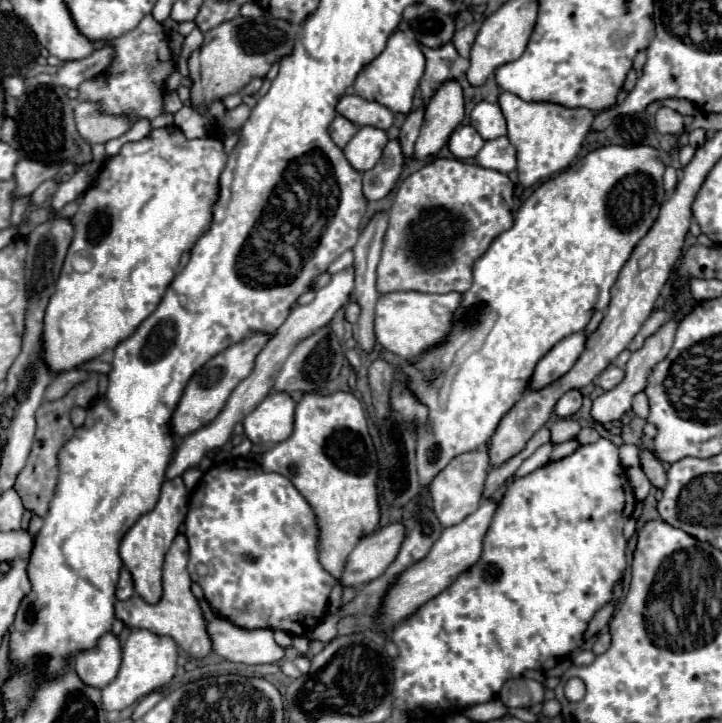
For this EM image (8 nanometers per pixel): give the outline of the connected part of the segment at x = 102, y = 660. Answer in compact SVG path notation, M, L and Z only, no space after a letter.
M106 633L94 649L80 651L74 657L74 669L86 685L94 685L96 689L104 689L114 681L120 669L120 641L116 635Z

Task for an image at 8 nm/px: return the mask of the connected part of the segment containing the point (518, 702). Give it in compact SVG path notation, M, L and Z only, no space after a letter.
M510 679L500 689L500 701L508 707L532 707L544 701L544 681L534 679Z

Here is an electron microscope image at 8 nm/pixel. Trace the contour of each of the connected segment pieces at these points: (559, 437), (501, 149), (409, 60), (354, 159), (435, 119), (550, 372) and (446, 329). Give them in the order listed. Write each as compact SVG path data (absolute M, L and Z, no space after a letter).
M560 419L556 421L556 425L552 425L552 445L560 445L564 441L570 441L570 439L576 439L578 433L580 433L580 423L574 421L574 419Z
M508 137L486 141L482 151L476 155L476 163L486 169L510 173L516 169L516 149Z
M394 31L388 39L386 49L366 67L358 73L356 81L354 81L354 89L360 97L368 99L368 101L378 101L382 105L386 105L390 111L394 113L410 113L412 111L412 99L414 99L414 91L418 87L418 81L424 73L424 53L418 45L418 41L414 41L410 35L406 35L404 31Z
M360 127L360 131L344 147L344 155L356 171L368 171L382 157L386 141L388 141L386 131L378 127Z
M448 79L438 85L424 109L424 123L416 141L416 159L428 159L436 155L448 141L450 133L464 119L464 97L458 81Z
M574 333L554 345L536 365L528 389L544 389L546 385L554 383L558 377L568 373L580 353L584 351L584 335Z
M402 291L402 293L388 293L380 295L376 303L376 319L374 319L374 331L378 343L404 357L414 359L422 349L430 349L430 345L438 345L446 333L450 333L450 321L454 317L454 309L462 303L460 293L444 293L444 295L428 295L418 291Z

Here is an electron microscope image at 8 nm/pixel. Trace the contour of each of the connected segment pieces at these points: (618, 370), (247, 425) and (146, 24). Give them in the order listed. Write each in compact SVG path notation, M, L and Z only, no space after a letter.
M608 365L606 371L596 379L596 383L606 391L614 389L620 381L622 381L622 367L618 367L618 365Z
M270 393L244 421L244 435L254 445L280 443L292 433L294 399L288 393Z
M146 15L136 29L130 33L114 39L114 41L100 41L94 43L96 49L112 45L116 51L116 57L112 65L98 77L84 81L78 91L78 101L96 101L102 105L106 113L122 113L122 111L134 111L138 117L154 119L162 113L162 95L164 95L164 81L174 71L174 65L178 57L172 55L168 47L168 35L164 27L154 21L152 15Z

